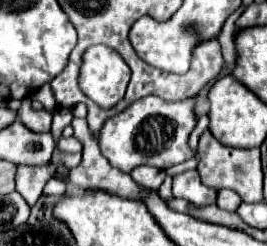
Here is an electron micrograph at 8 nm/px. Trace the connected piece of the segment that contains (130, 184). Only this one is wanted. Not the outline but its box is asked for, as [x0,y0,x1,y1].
[69,118,153,202]

